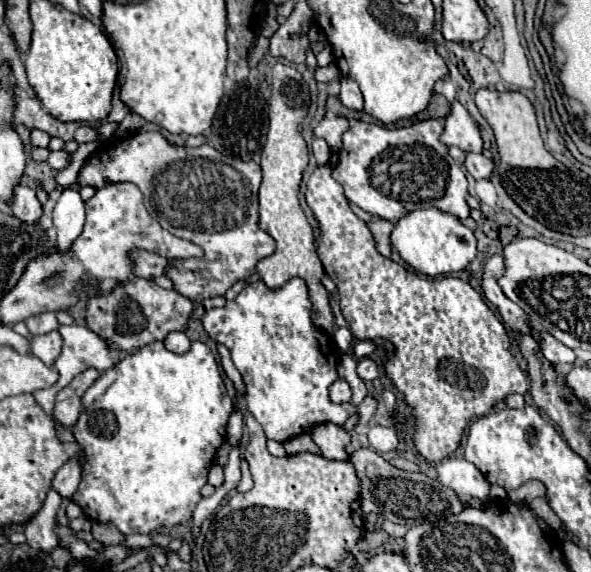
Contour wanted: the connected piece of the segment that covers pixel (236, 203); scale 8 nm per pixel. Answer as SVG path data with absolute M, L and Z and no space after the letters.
M135 132L123 140L99 146L77 176L79 186L93 186L95 190L115 182L131 182L139 186L147 212L167 232L203 248L203 256L177 258L169 262L165 270L165 276L173 282L175 290L193 302L223 296L235 282L249 280L255 274L257 262L275 250L275 240L257 226L257 190L261 184L261 168L253 160L243 162L239 158L227 158L207 144L199 148L171 146L159 132Z

